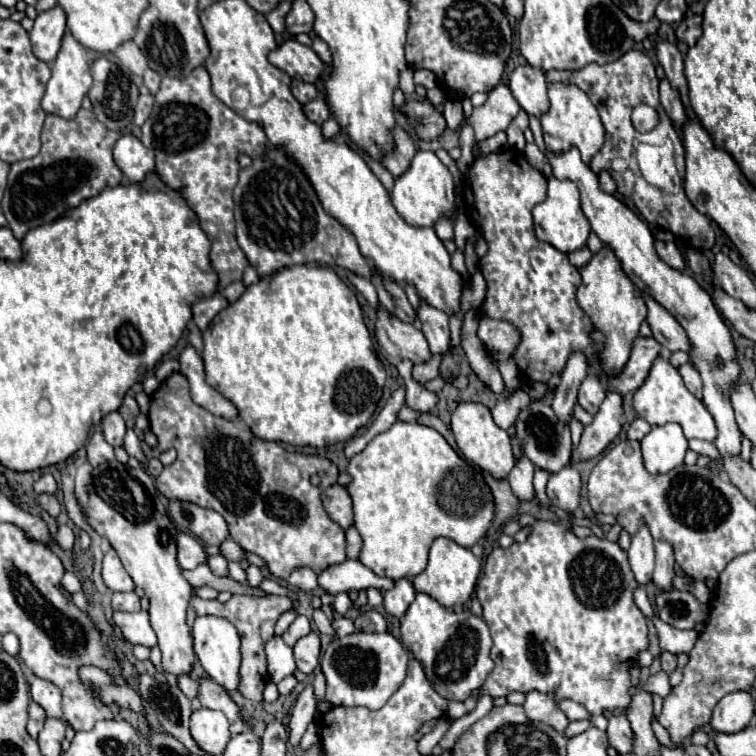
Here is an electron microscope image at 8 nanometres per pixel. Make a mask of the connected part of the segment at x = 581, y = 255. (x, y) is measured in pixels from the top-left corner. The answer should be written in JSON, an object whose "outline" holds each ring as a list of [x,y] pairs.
{"outline":[[[583,247],[583,249],[577,249],[577,251],[569,253],[567,257],[569,257],[569,263],[571,265],[579,267],[579,265],[585,265],[591,259],[591,251],[589,251],[589,247]]]}

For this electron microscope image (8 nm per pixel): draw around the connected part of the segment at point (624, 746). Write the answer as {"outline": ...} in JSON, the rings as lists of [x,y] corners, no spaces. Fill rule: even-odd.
{"outline":[[[613,715],[609,717],[609,725],[607,725],[607,737],[609,737],[609,745],[617,751],[617,753],[631,753],[631,725],[627,721],[627,717],[623,715]]]}

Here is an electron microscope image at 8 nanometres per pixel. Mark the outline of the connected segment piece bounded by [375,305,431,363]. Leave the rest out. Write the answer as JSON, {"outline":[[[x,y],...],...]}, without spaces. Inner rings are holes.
{"outline":[[[383,305],[377,307],[375,337],[379,345],[385,343],[387,337],[399,349],[401,359],[411,359],[413,363],[421,363],[431,357],[425,335],[419,329],[415,329],[411,323],[403,323],[397,315],[389,315],[389,311]]]}

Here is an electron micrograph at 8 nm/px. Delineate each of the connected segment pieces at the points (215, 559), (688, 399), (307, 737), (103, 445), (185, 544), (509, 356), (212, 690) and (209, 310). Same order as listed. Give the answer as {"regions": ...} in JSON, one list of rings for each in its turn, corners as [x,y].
{"regions":[[[[209,555],[207,565],[215,575],[227,575],[227,559],[223,555]]],[[[659,355],[653,361],[647,379],[635,391],[633,407],[639,413],[639,417],[643,417],[651,425],[665,425],[669,421],[679,423],[683,427],[683,433],[685,433],[687,439],[715,441],[715,437],[717,437],[717,427],[715,427],[715,421],[713,421],[711,413],[705,409],[705,405],[693,393],[687,391],[677,367],[673,367],[667,361],[667,357],[663,357],[663,355]]],[[[311,723],[309,727],[307,727],[307,733],[303,735],[303,739],[301,739],[301,749],[303,751],[307,751],[311,745],[315,745],[315,743],[319,743],[319,727],[315,725],[315,723]]],[[[99,429],[91,435],[91,439],[89,439],[89,443],[87,443],[87,457],[89,457],[89,463],[91,463],[93,467],[101,465],[103,461],[115,459],[113,447],[103,439],[103,433],[101,433]]],[[[179,533],[177,537],[177,563],[181,569],[195,569],[197,565],[205,563],[205,551],[203,545],[187,535],[187,533]]],[[[481,315],[477,337],[485,343],[493,361],[497,363],[505,381],[505,389],[515,393],[519,389],[519,371],[515,369],[513,351],[519,345],[519,331],[507,321],[495,321],[487,315]]],[[[203,679],[199,687],[201,687],[201,697],[199,699],[201,699],[201,705],[203,707],[223,711],[231,723],[235,723],[237,717],[241,717],[241,707],[213,679]]],[[[215,293],[215,295],[207,297],[207,299],[201,299],[199,303],[193,305],[193,321],[197,323],[197,327],[199,327],[201,331],[205,331],[207,325],[213,321],[213,317],[215,317],[221,309],[225,309],[227,305],[229,305],[229,301],[227,301],[221,293]]]]}

